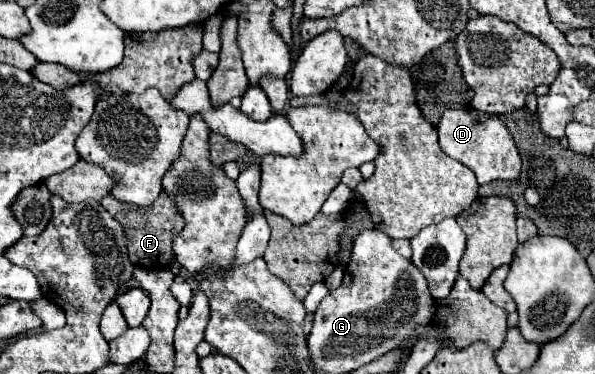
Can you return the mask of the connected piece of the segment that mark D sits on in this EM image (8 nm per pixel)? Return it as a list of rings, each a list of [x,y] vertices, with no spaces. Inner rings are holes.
[[[447,110],[437,124],[439,144],[447,156],[453,156],[457,162],[471,168],[477,176],[479,184],[487,184],[493,180],[515,180],[521,172],[521,156],[509,136],[507,126],[491,114],[483,114],[479,110]]]

